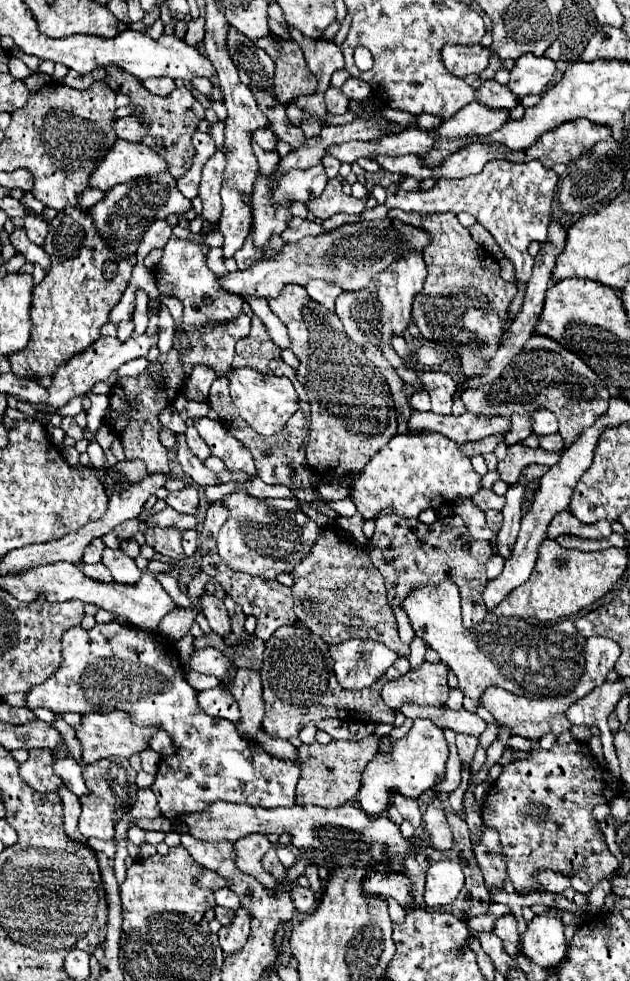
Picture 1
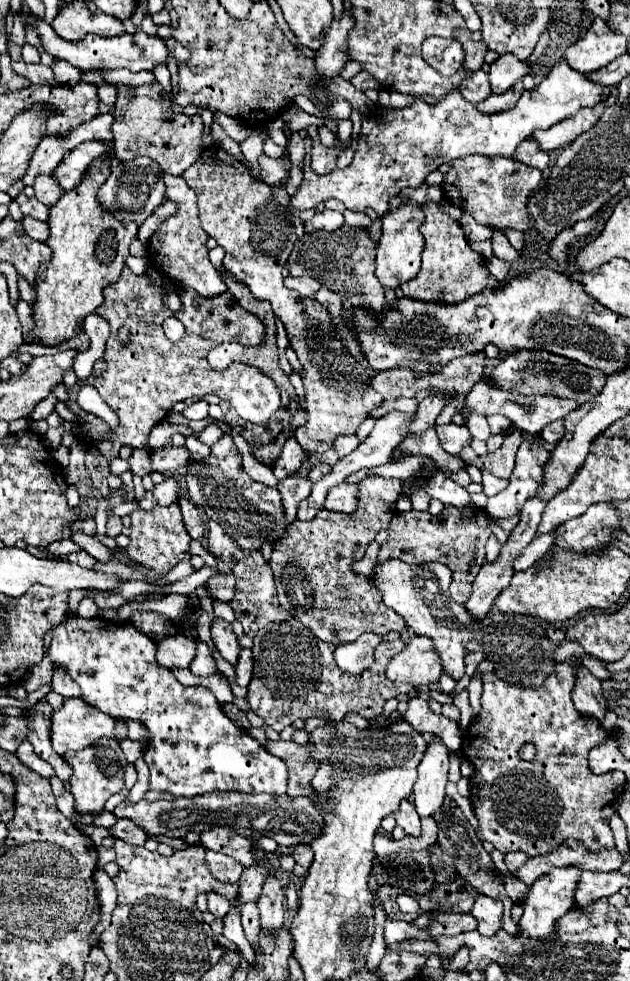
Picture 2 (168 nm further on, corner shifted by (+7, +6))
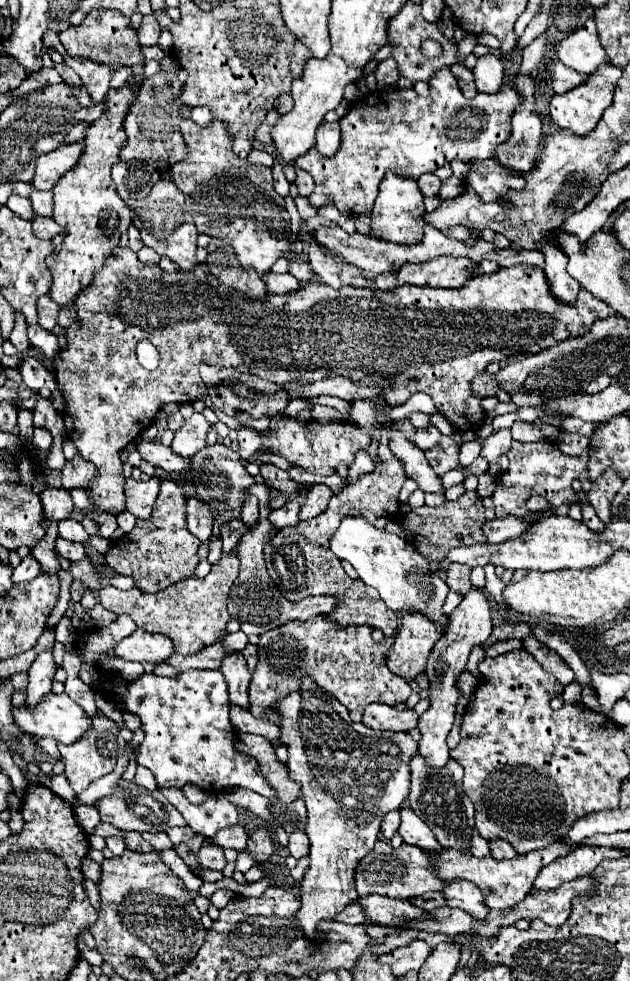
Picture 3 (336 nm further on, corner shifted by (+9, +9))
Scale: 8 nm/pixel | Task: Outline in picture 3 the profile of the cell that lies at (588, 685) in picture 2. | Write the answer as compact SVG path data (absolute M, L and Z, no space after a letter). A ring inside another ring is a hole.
M534 637L524 639L524 649L530 651L536 661L548 669L548 673L552 673L556 679L560 679L564 685L570 685L574 681L574 671L568 667L568 663L552 649L548 649L544 643L540 643Z

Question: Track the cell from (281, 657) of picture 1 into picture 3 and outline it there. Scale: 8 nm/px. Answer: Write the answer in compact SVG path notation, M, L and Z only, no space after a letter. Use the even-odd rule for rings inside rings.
M324 615L306 621L288 621L286 625L270 629L260 635L258 665L252 673L248 691L248 709L254 717L280 725L282 715L274 709L274 703L298 691L304 679L314 679L318 687L336 697L348 711L364 711L370 703L394 705L406 701L412 693L410 683L404 677L392 675L384 661L384 653L390 645L392 639L376 643L372 639L372 629L366 625L338 629Z

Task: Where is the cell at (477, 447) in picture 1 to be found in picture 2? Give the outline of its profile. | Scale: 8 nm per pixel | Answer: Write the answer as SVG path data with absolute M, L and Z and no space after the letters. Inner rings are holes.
M446 424L446 426L436 426L436 432L440 436L440 446L448 454L458 454L464 446L470 444L470 432L466 426L458 424Z

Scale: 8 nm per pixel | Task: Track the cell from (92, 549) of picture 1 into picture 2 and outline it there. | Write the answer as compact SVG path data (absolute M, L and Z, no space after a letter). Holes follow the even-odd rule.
M68 538L68 540L58 540L58 542L52 542L48 548L46 548L46 552L50 552L50 554L54 554L54 556L66 556L66 554L70 554L70 552L76 552L76 550L80 550L76 544L72 544L72 540Z

